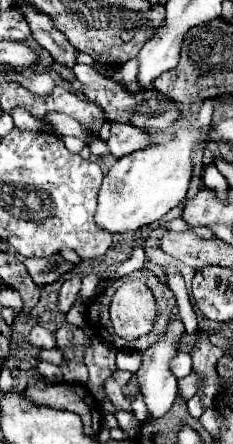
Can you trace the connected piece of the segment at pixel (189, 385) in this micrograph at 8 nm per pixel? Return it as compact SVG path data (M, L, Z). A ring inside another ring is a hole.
M188 374L186 378L182 378L182 380L178 380L178 384L180 384L180 392L182 392L182 396L184 396L184 400L190 400L194 394L196 394L196 390L198 390L198 384L200 384L200 378L198 378L198 374Z

